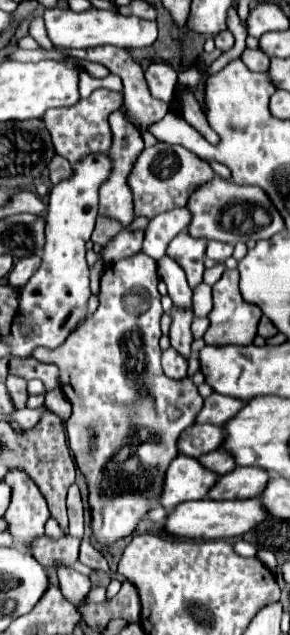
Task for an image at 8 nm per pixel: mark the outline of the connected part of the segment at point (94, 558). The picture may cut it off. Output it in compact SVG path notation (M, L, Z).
M82 540L79 549L78 560L89 566L93 571L105 572L110 578L118 579L120 583L130 583L126 577L120 577L120 573L111 573L103 554L93 547L89 541Z

